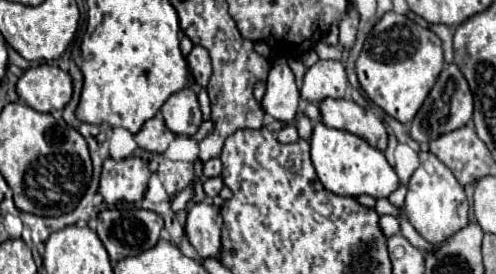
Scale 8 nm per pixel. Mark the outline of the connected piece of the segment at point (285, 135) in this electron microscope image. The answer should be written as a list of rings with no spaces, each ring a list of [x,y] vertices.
[[[287,124],[287,126],[285,126],[281,132],[277,132],[277,140],[279,140],[281,144],[291,144],[291,142],[299,140],[295,124]]]

